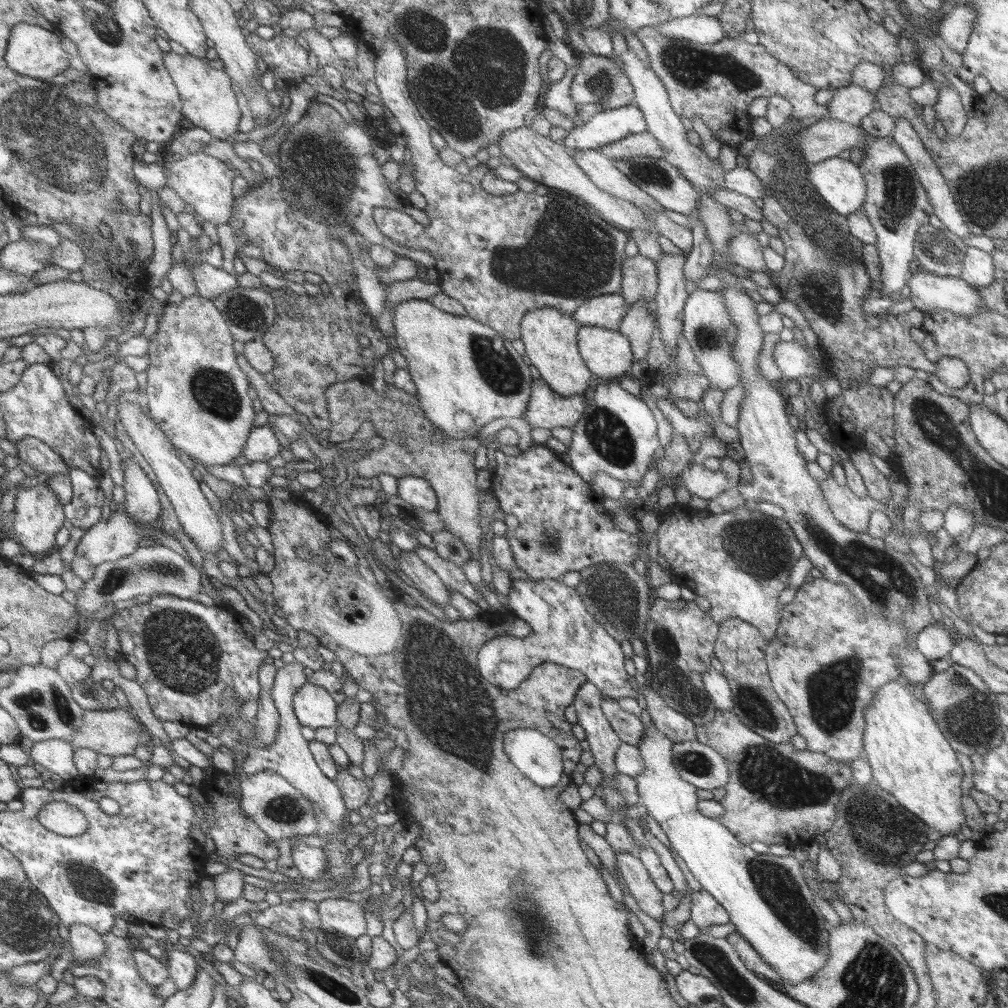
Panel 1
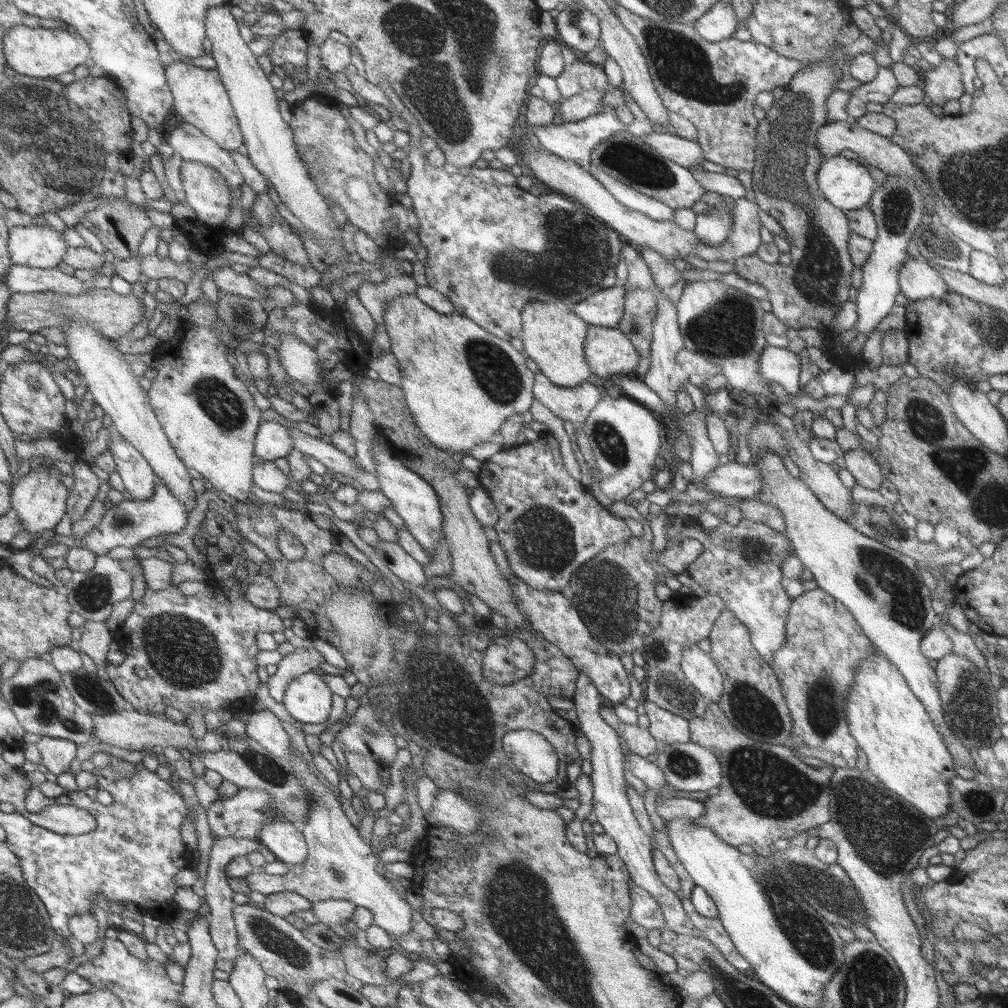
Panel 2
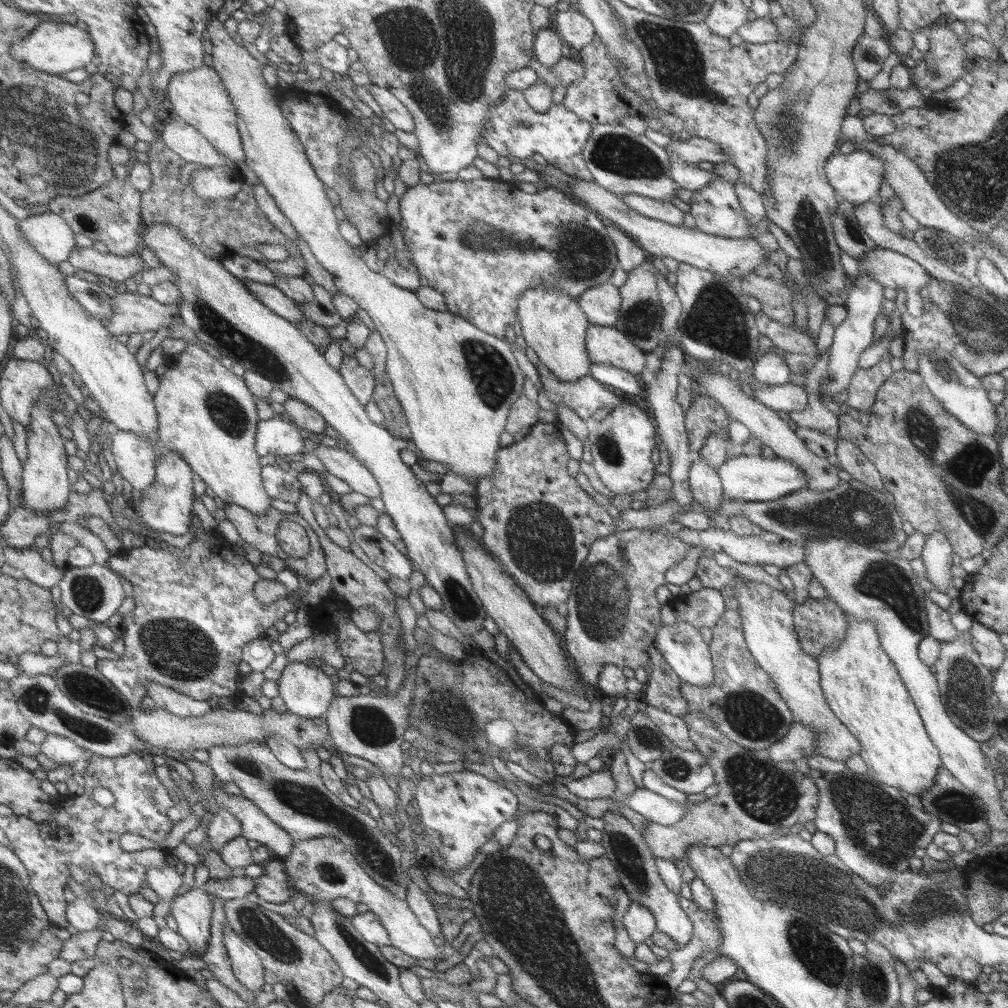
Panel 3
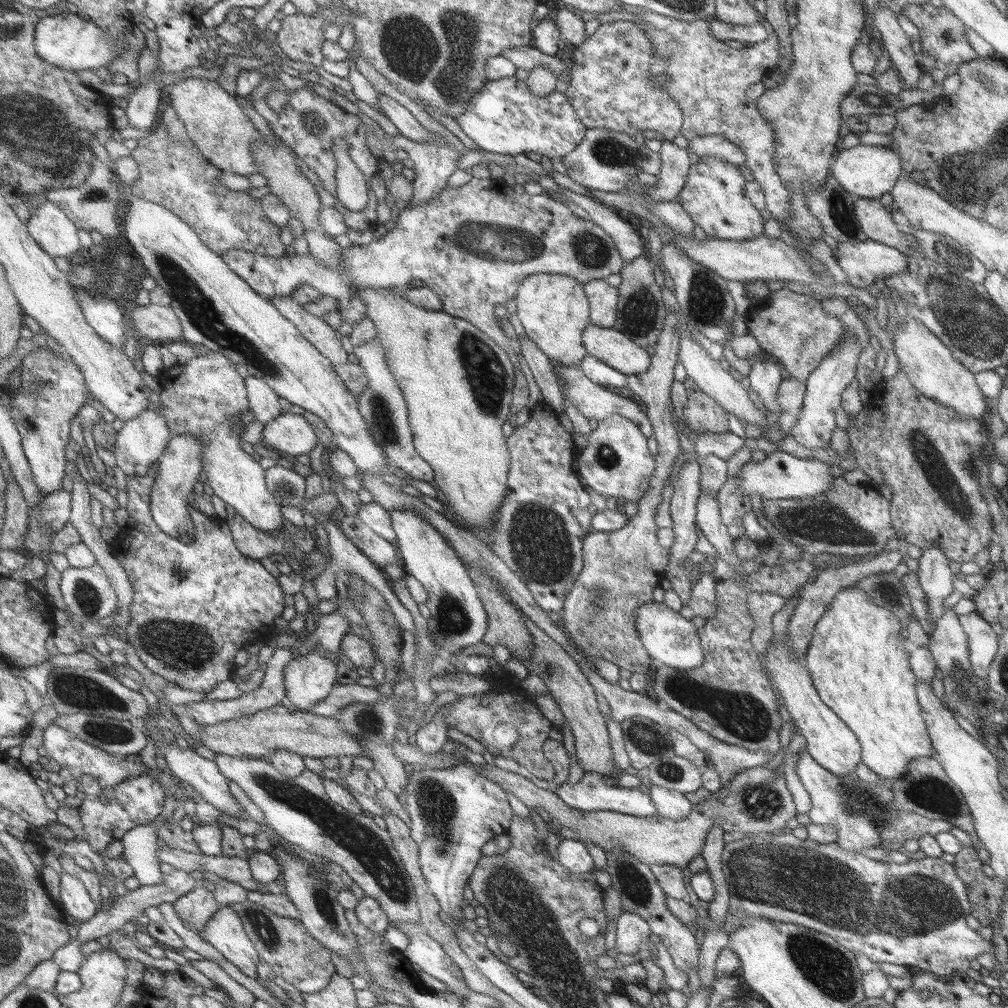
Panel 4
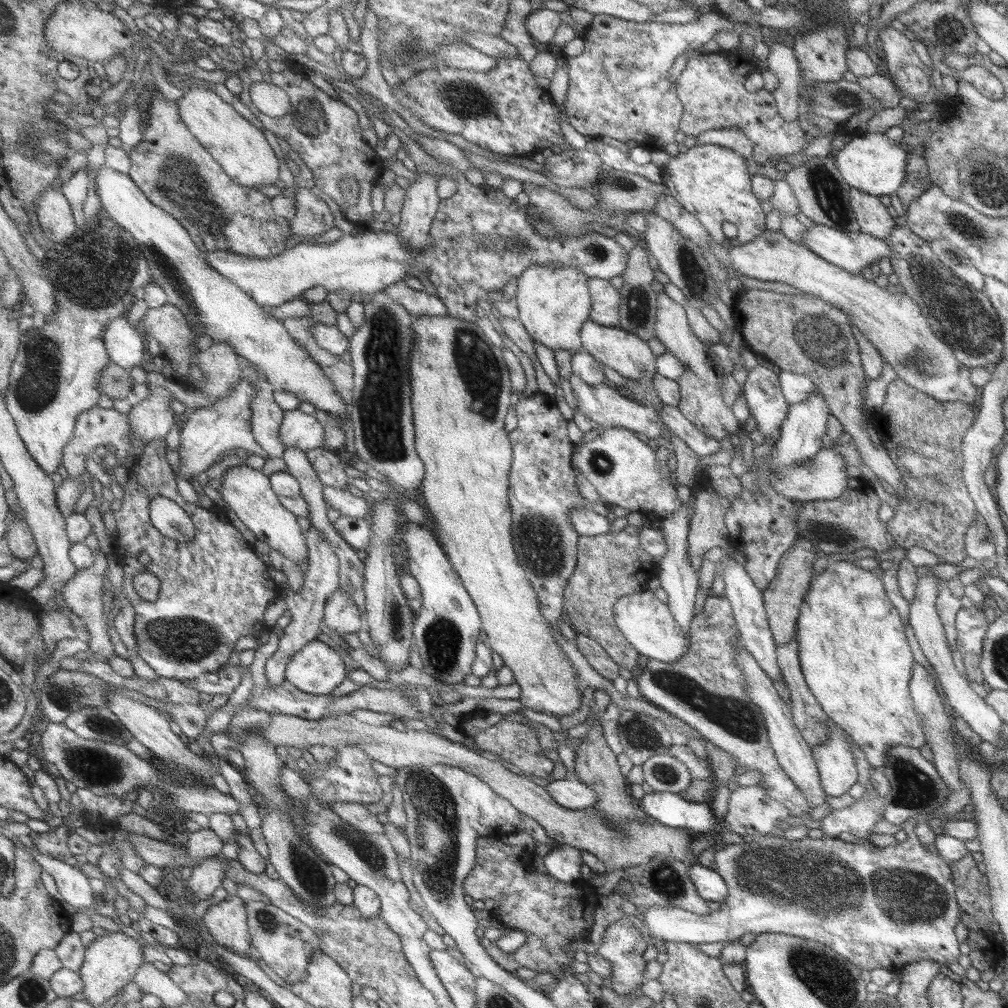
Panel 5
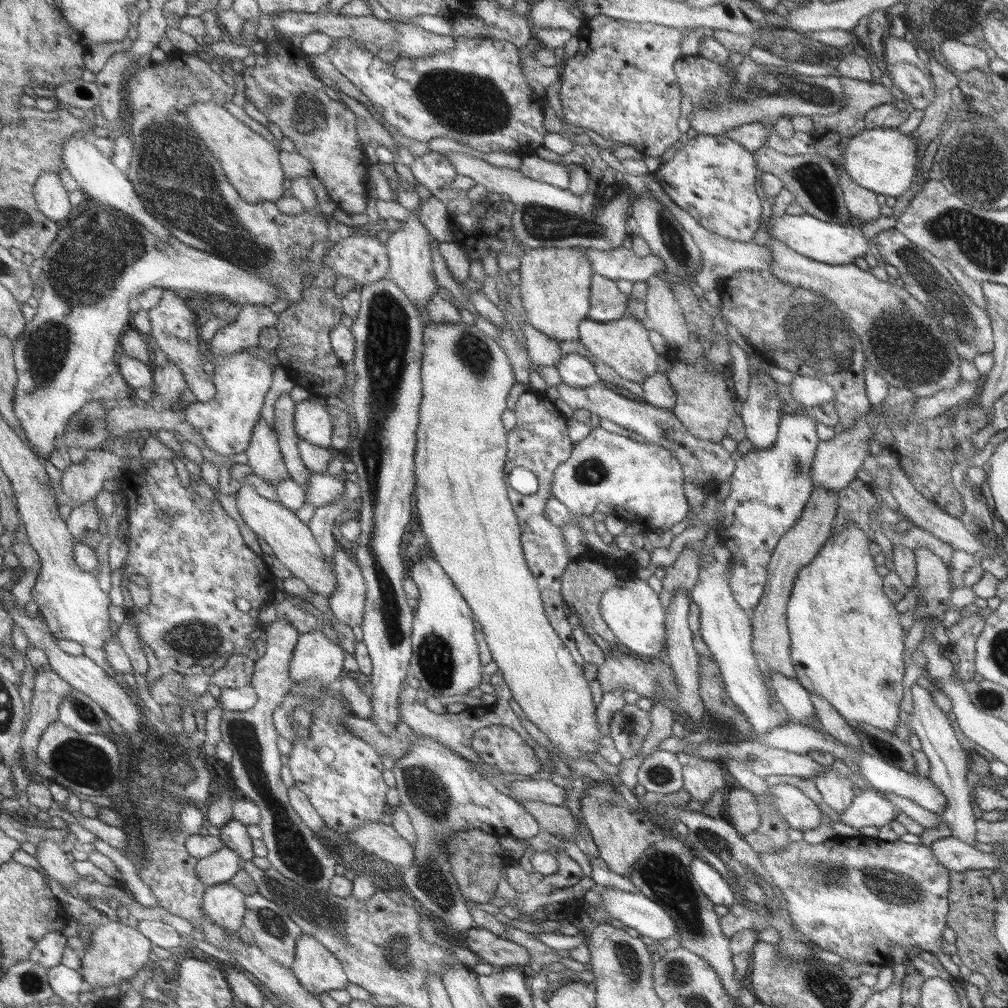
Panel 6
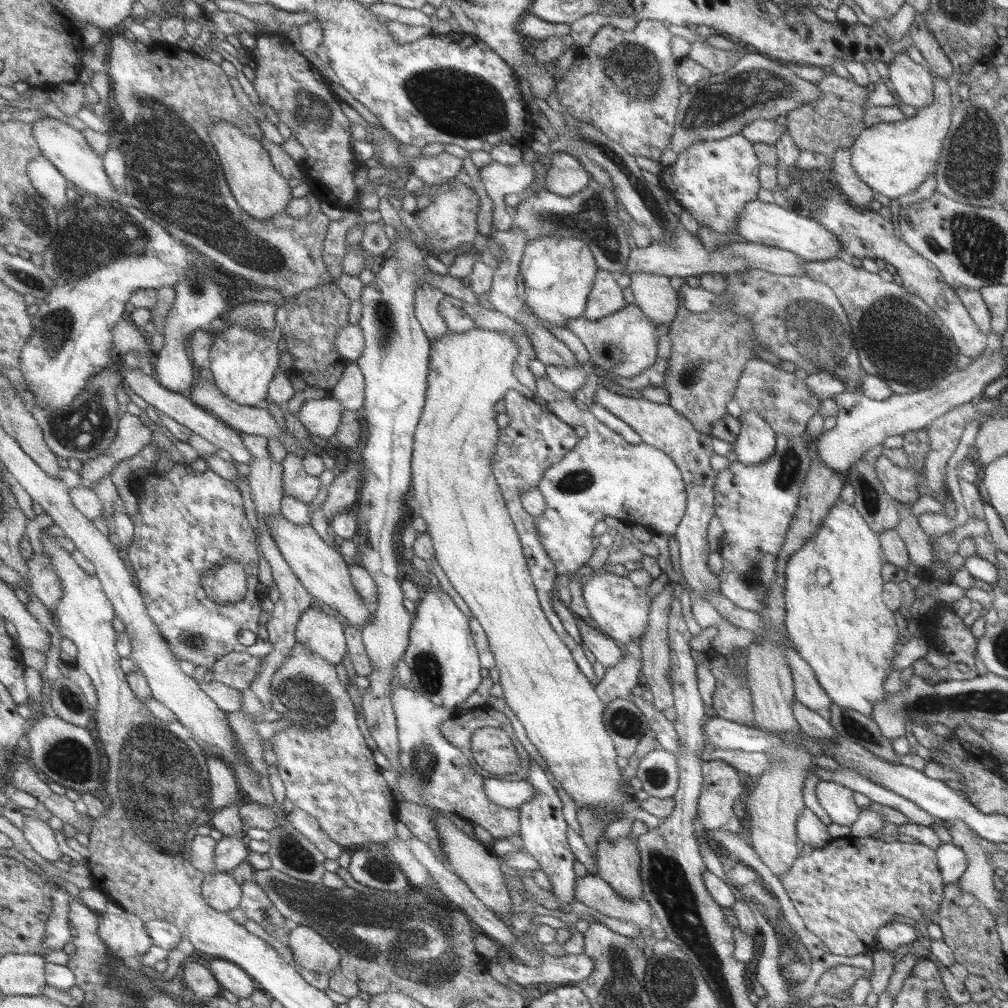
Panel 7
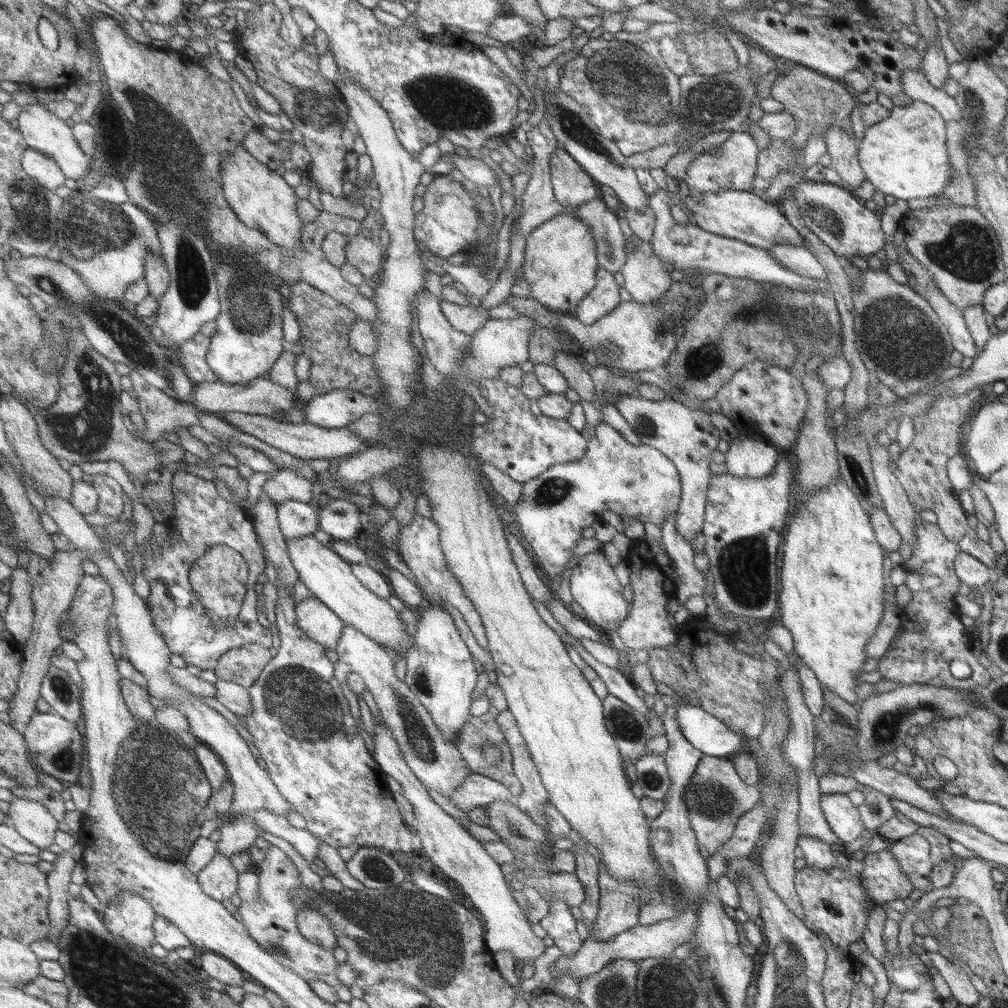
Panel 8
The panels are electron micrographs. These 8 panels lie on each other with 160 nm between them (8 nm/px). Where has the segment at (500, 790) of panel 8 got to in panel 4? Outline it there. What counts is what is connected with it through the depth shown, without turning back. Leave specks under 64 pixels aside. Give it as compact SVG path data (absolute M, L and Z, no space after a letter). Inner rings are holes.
M584 772L581 779L575 784L562 783L554 793L569 808L575 810L593 812L596 810L610 810L611 812L620 812L637 818L645 818L656 814L649 795L639 791L638 788L619 788L612 784L607 784L604 776L598 775L596 772Z

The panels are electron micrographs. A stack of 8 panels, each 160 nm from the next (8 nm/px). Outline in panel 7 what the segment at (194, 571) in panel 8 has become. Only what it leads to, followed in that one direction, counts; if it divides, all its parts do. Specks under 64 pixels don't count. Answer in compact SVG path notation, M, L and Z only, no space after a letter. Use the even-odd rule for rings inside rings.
M228 558L204 574L204 589L220 605L243 601L248 591L248 574L240 562Z

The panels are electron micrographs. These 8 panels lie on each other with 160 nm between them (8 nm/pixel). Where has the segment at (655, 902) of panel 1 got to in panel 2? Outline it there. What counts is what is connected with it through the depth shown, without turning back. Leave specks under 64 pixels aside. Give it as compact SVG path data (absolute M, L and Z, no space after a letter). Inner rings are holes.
M631 882L628 892L630 897L629 921L633 922L637 928L641 926L646 931L660 930L663 927L663 918L655 900L645 893L645 890L637 888Z

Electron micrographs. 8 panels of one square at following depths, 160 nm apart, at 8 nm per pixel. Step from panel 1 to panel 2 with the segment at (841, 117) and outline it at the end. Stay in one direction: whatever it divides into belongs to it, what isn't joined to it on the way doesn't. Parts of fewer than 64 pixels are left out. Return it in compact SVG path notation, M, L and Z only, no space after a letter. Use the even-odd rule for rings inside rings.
M879 67L871 82L860 84L848 92L845 114L849 121L854 121L866 113L865 104L867 102L881 105L885 103L890 95L897 90L897 87L897 81L890 68Z

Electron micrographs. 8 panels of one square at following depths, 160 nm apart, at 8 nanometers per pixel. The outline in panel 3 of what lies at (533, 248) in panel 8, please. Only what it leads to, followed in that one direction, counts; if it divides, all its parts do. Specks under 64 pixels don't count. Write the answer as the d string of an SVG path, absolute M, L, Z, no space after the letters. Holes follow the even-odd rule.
M548 286L532 288L521 295L518 301L518 314L526 344L534 350L539 362L553 376L562 382L573 382L587 374L589 357L584 338L591 323L585 318L575 298L569 298L564 292Z

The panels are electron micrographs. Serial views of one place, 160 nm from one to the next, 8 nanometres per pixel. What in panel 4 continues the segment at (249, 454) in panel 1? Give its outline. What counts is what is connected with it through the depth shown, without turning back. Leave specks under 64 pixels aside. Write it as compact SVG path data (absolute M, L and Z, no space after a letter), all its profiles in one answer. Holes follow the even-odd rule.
M283 413L281 417L264 426L264 442L274 450L293 457L309 455L317 446L317 432L302 415Z

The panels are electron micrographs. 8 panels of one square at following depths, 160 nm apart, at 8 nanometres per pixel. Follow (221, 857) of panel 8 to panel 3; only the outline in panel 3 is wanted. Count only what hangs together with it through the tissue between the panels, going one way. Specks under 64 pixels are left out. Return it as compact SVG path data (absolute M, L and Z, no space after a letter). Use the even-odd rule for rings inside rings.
M229 924L223 932L225 932L225 948L229 952L235 976L245 988L262 995L261 988L265 986L266 968L260 956L245 943L245 939L229 927Z

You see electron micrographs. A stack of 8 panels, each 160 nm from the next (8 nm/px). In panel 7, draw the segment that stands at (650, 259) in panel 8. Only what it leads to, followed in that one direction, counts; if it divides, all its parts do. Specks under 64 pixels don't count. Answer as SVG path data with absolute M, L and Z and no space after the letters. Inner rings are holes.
M632 272L629 288L634 296L634 305L655 325L669 324L674 320L678 296L669 285L665 275Z

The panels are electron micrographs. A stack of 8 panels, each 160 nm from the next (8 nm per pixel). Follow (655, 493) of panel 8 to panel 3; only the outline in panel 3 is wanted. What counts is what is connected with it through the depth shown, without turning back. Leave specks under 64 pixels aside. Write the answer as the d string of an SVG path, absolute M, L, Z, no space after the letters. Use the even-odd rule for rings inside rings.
M625 403L613 408L597 422L597 429L588 432L587 444L592 457L591 466L599 482L613 494L631 494L645 488L653 480L651 451L656 448L655 426L645 412L637 406Z

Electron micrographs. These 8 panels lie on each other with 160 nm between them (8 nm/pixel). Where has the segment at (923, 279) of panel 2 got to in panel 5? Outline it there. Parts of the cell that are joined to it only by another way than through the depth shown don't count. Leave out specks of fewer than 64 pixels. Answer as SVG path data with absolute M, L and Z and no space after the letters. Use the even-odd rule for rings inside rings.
M818 224L806 229L802 234L802 244L825 262L837 266L849 274L860 274L865 266L869 267L881 258L890 255L889 247L881 239L873 238L873 236L861 232L841 232Z

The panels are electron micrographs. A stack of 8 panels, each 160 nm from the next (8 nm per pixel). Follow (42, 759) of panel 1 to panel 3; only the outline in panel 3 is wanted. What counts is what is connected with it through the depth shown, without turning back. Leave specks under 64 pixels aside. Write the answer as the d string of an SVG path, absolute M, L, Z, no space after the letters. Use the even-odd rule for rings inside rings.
M48 734L43 744L39 745L42 753L58 766L72 765L77 760L88 760L92 756L89 750L79 746L73 739Z

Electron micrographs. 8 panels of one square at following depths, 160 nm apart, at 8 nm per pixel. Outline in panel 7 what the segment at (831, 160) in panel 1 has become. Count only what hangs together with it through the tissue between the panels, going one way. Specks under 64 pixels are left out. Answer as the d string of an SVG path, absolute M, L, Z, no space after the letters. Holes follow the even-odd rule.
M932 72L930 75L932 76L932 101L927 106L917 108L917 112L912 117L897 122L879 122L873 126L864 127L848 148L851 168L875 194L878 193L888 199L897 199L903 194L920 188L923 179L934 170L937 157L941 152L942 140L950 125L952 107L949 95L952 92L945 84L945 80L937 79Z

